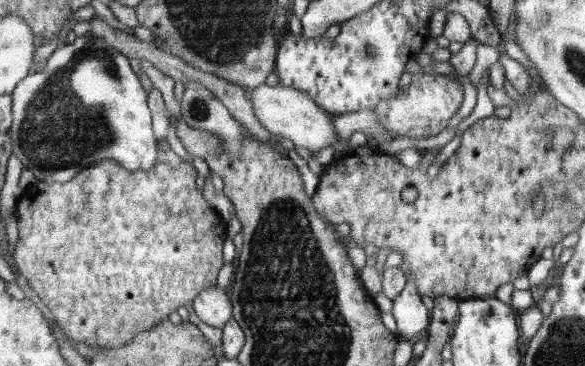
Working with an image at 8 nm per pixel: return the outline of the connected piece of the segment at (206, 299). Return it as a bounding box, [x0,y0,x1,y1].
[190,286,234,330]

